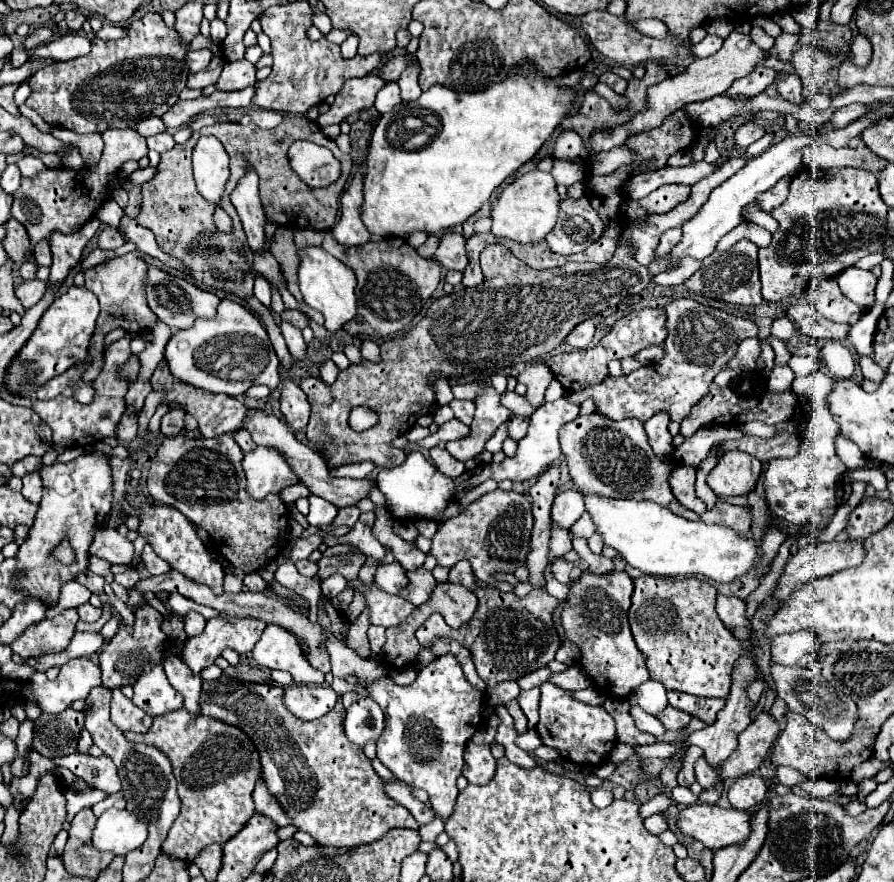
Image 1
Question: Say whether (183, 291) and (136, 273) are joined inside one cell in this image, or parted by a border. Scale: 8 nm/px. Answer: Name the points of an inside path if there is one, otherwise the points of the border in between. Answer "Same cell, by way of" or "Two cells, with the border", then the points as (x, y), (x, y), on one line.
Two cells, with the border (149, 266), (146, 297), (149, 308), (157, 315), (160, 321)

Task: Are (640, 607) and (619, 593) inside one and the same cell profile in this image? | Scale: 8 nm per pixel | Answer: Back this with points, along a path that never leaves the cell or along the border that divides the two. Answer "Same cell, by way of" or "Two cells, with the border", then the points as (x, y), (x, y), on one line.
Two cells, with the border (633, 580), (634, 590), (631, 596), (631, 607), (628, 611), (628, 621), (635, 644), (639, 652), (644, 656), (645, 666), (649, 671), (650, 679)

